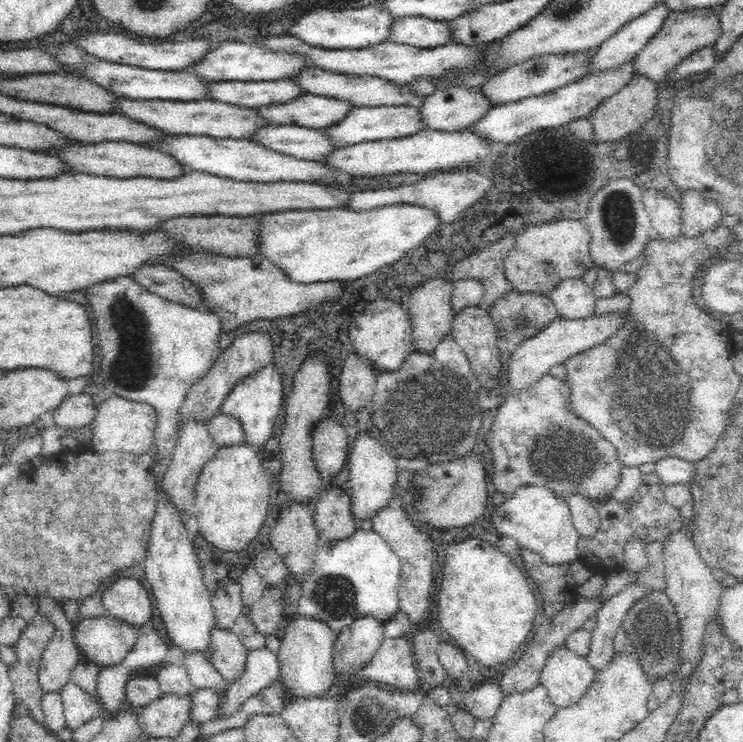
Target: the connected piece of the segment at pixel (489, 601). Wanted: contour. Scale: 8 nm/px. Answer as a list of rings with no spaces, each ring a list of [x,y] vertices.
[[[478,535],[460,544],[450,543],[447,549],[438,596],[438,624],[481,666],[508,664],[532,631],[536,599],[523,571],[519,561],[498,550],[495,540],[488,544]]]

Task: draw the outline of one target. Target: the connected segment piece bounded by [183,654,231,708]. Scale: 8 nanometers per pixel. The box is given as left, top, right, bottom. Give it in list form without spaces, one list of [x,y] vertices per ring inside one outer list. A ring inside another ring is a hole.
[[[190,654],[184,658],[183,666],[189,674],[193,687],[216,692],[219,697],[218,708],[222,708],[231,683],[226,682],[224,677],[214,669],[209,658],[205,658],[202,654]]]

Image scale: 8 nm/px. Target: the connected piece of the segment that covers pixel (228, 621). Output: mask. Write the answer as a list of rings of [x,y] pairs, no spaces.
[[[230,583],[213,592],[211,605],[215,617],[215,627],[230,632],[238,616],[242,615],[242,599],[240,599],[240,585]]]

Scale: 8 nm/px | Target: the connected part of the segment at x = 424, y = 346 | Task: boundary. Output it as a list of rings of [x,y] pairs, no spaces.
[[[428,280],[426,284],[416,287],[409,294],[406,309],[408,309],[408,319],[412,325],[412,348],[414,351],[432,355],[436,346],[451,332],[453,327],[452,309],[450,308],[452,286],[453,282]]]

